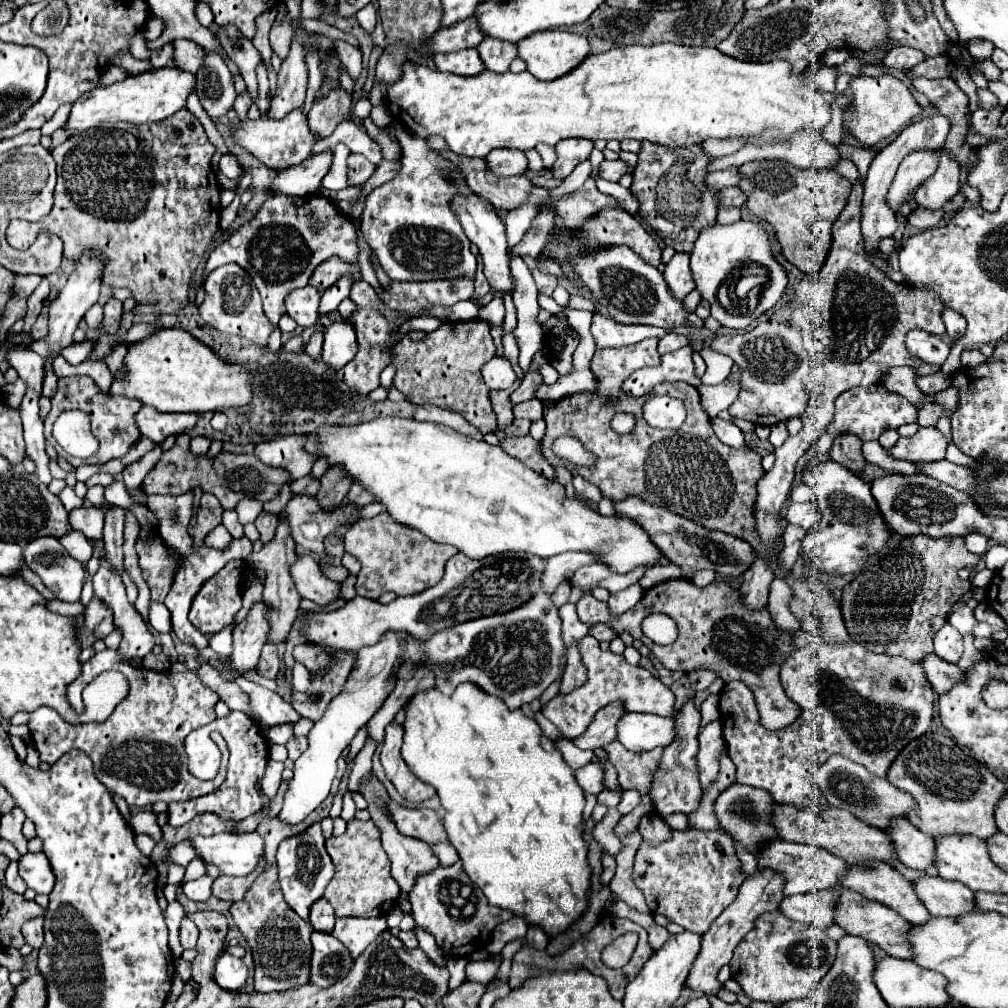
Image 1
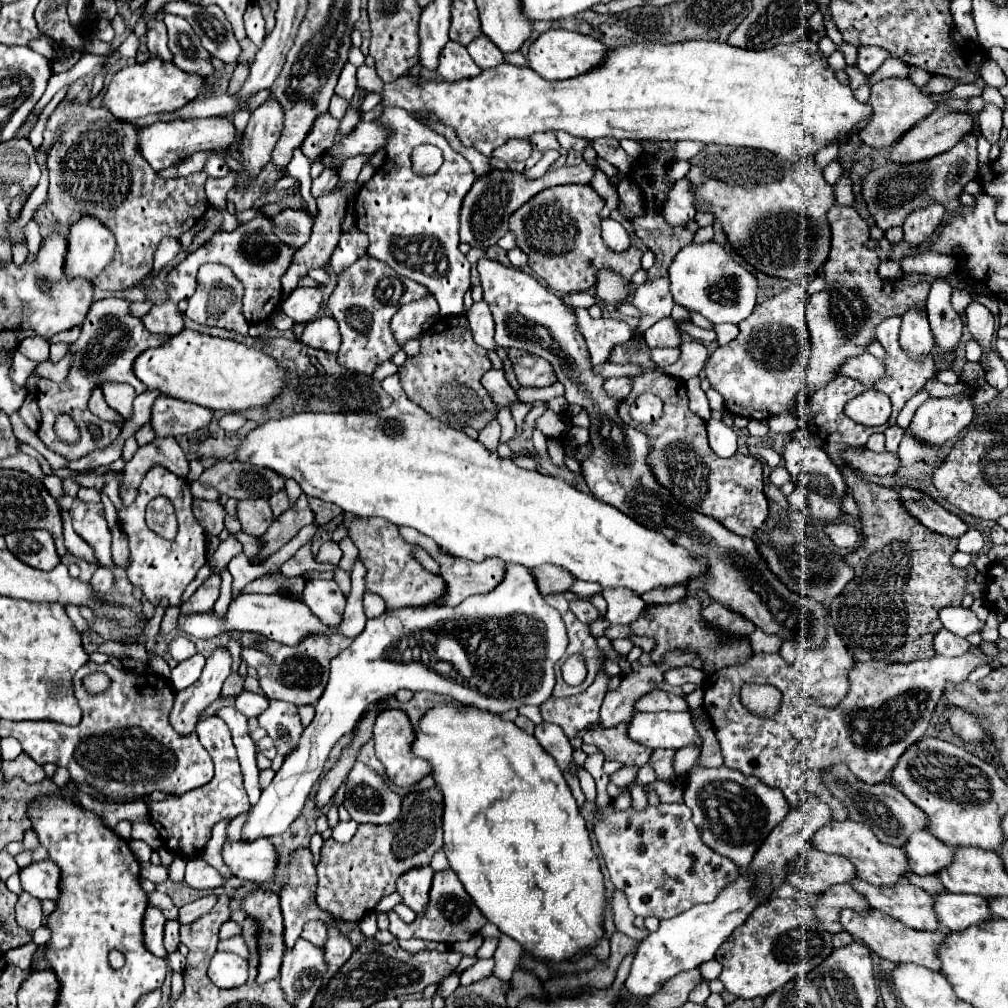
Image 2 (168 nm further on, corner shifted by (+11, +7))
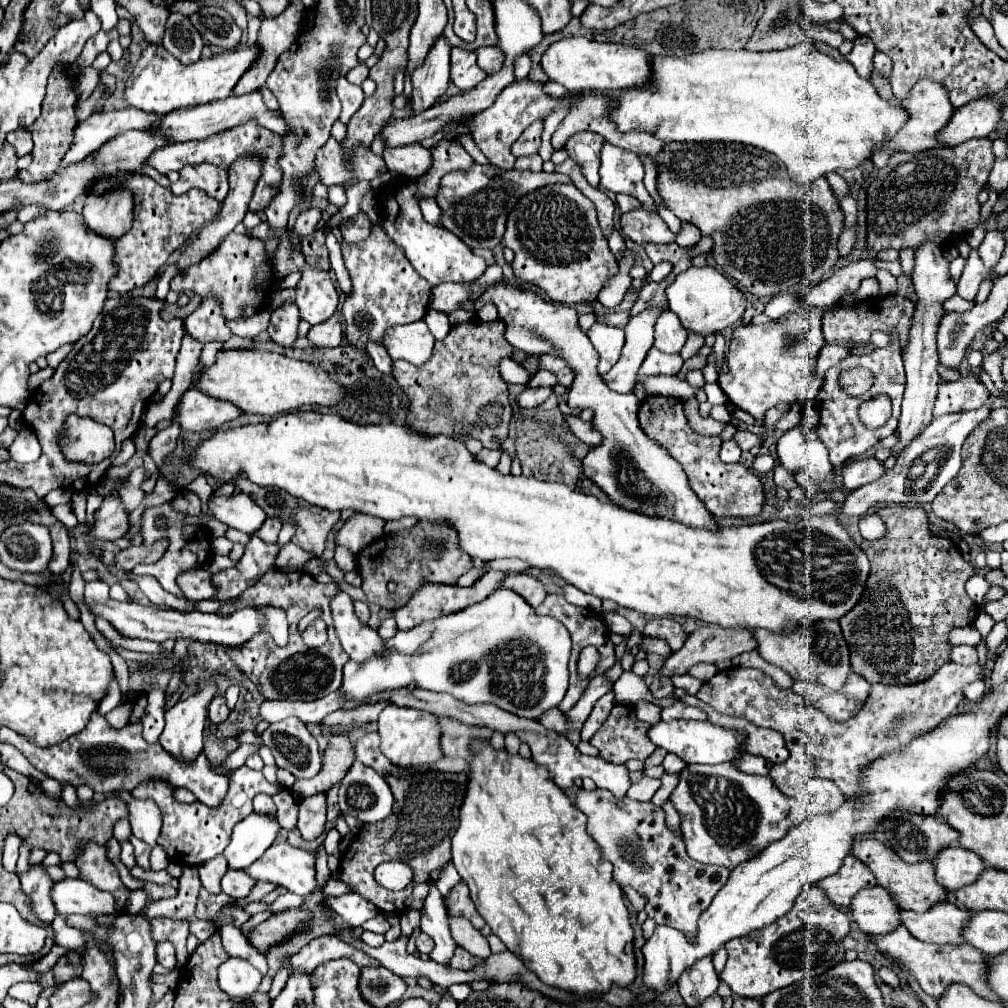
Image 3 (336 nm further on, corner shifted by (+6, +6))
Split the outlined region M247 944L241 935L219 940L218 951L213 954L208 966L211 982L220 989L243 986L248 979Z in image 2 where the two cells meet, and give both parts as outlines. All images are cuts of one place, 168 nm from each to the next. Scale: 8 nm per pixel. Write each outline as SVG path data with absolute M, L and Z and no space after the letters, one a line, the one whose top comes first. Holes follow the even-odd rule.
M240 934L231 937L231 939L224 939L222 941L219 940L219 944L217 947L219 951L233 953L246 959L250 955L247 948L247 944L244 942Z
M217 951L208 966L211 982L220 989L243 986L248 979L248 960L239 955Z

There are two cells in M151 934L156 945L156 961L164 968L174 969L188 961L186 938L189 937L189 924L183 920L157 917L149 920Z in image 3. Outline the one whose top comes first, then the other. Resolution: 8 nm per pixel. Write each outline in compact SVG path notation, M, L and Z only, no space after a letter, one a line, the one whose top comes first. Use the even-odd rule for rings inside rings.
M157 917L149 920L151 934L155 943L170 942L174 945L177 965L183 966L188 961L186 938L189 937L189 924L183 920Z
M167 941L157 943L156 961L164 968L174 969L177 966L174 945Z

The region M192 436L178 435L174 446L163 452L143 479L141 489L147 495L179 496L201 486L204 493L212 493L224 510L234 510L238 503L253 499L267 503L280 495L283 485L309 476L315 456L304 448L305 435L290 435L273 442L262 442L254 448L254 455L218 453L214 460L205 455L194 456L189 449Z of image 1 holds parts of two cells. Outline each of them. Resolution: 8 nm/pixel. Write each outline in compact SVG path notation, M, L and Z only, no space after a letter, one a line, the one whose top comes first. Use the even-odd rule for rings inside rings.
M178 435L174 446L163 452L143 479L141 489L147 495L179 496L201 486L204 493L212 493L224 510L234 510L238 503L253 499L267 503L280 495L283 485L291 483L292 477L285 468L273 468L260 461L256 455L218 453L214 460L205 455L194 456L189 449L192 436Z
M290 435L273 442L262 442L254 455L268 466L287 469L293 480L309 476L315 456L304 448L305 435Z

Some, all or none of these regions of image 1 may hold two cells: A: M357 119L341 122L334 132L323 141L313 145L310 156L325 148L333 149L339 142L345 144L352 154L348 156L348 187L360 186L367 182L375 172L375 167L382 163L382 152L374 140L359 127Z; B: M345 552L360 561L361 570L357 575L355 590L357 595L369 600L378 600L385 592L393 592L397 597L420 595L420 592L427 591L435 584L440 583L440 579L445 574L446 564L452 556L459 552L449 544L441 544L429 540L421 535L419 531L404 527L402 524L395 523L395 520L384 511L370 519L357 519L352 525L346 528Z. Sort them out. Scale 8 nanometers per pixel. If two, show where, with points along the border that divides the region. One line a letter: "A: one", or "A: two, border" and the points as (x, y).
A: two, border (352, 153), (361, 153), (375, 166)
B: one

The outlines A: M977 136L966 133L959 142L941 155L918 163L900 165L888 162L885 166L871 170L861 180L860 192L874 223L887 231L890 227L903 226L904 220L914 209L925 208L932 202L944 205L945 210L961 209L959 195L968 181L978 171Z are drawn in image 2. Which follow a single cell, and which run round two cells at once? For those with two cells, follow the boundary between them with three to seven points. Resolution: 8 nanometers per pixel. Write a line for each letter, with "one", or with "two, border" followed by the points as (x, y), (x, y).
A: one

